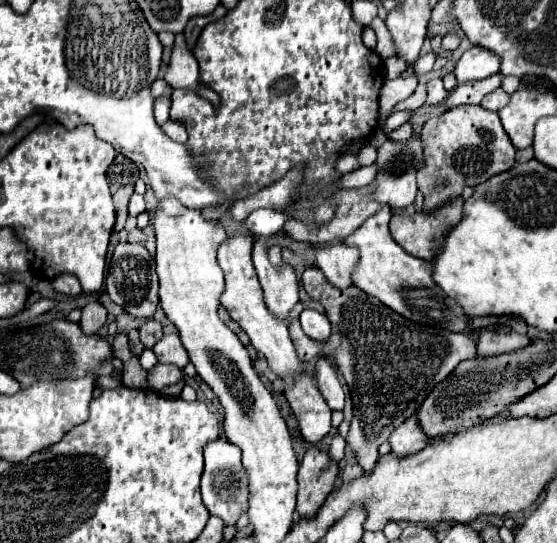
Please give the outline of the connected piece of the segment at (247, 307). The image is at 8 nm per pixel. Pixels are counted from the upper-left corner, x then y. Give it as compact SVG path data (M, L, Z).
M238 235L238 237L230 237L226 243L220 245L218 249L218 263L224 271L224 279L226 279L226 287L224 287L224 293L220 295L220 305L228 311L228 315L246 331L246 335L250 337L250 343L254 345L254 349L268 361L270 369L274 373L278 373L278 377L282 377L286 383L288 383L288 389L284 391L286 400L290 403L296 419L298 419L298 425L300 425L300 431L302 431L302 437L308 439L310 443L318 443L322 437L326 437L330 433L330 407L326 405L324 397L320 395L320 391L316 389L316 381L310 373L306 373L302 367L304 363L296 357L296 351L294 351L294 345L292 345L292 339L288 335L288 325L294 317L298 317L302 313L304 307L300 307L300 303L290 311L290 317L286 321L280 321L276 319L268 307L264 305L264 299L262 299L262 287L258 283L258 277L256 277L256 271L254 271L254 265L252 265L252 257L250 257L250 251L252 251L252 239L246 237L246 235Z

